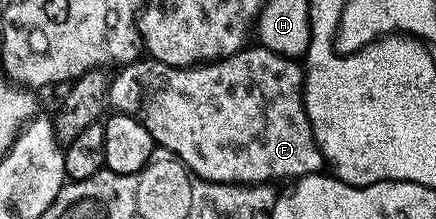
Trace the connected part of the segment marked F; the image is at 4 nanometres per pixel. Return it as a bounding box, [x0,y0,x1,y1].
[109,47,324,185]

